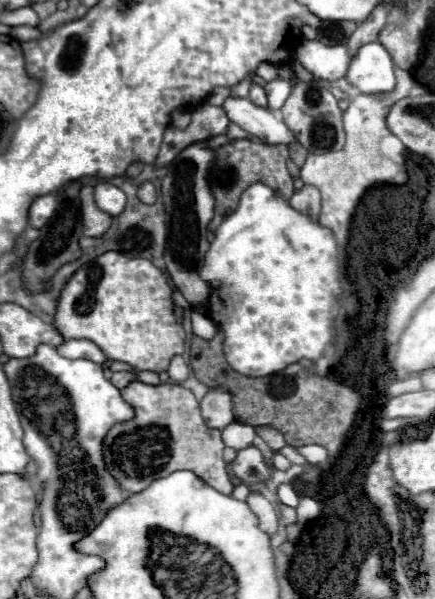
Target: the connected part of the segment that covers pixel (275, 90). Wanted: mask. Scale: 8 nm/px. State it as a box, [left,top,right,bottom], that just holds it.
[265,80,291,110]

